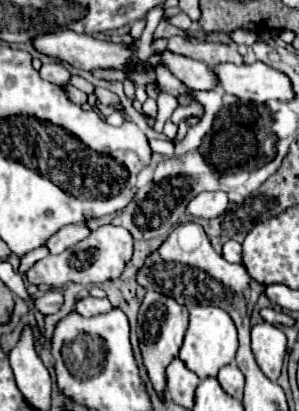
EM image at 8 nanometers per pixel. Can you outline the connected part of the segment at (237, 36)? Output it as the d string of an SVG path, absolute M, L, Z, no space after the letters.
M237 29L236 31L232 31L232 33L228 33L228 35L230 35L230 39L232 39L235 44L250 46L258 40L258 35L247 29Z

